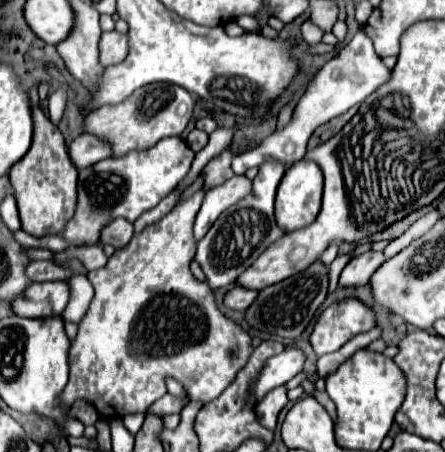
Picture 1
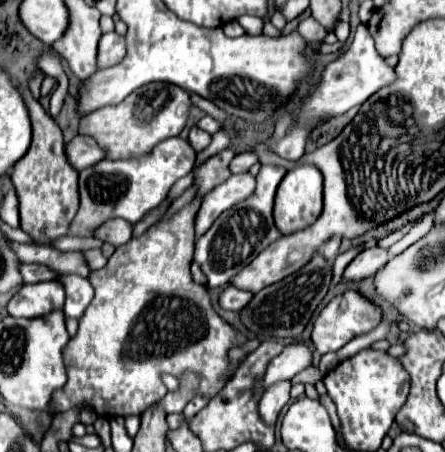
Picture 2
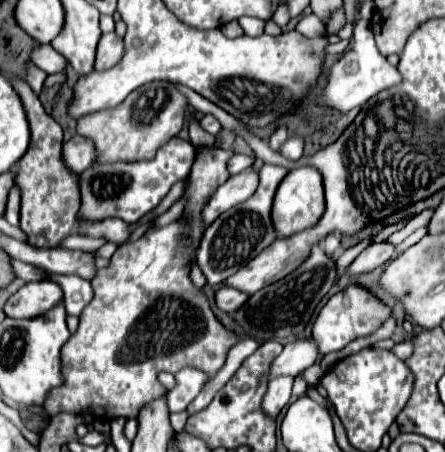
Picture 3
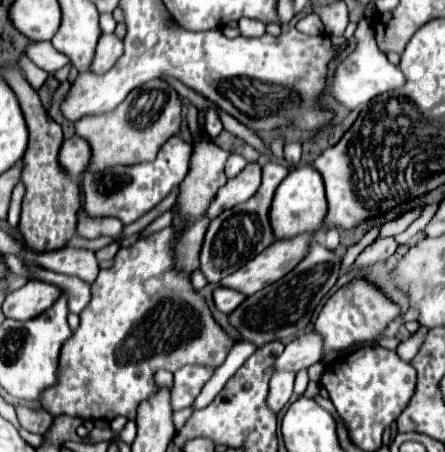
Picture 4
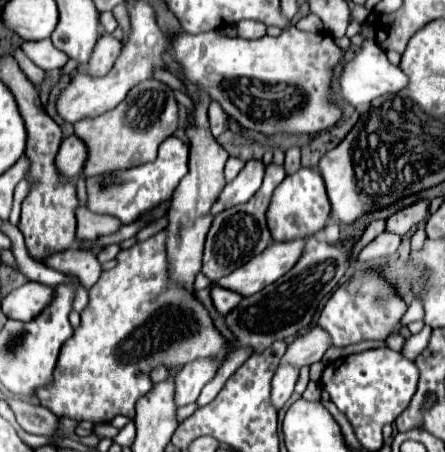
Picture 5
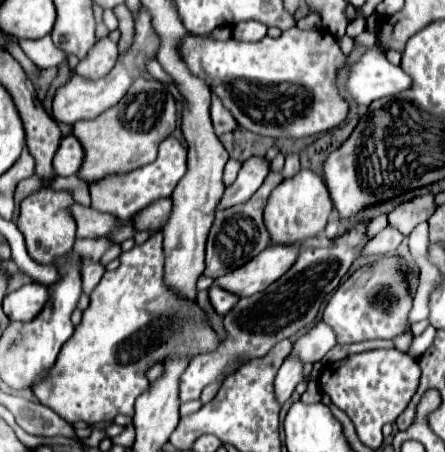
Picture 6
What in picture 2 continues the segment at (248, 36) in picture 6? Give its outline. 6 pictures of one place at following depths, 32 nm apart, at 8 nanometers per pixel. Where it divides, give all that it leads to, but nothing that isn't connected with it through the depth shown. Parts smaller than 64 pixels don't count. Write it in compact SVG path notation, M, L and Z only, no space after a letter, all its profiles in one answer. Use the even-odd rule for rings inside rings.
M240 16L238 24L248 32L248 34L262 34L262 20L256 16Z

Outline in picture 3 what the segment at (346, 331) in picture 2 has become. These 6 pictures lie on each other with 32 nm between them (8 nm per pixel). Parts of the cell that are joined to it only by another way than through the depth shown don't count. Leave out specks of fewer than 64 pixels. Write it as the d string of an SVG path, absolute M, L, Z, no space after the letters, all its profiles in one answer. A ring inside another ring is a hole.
M348 286L346 290L332 296L328 300L328 304L320 310L320 314L314 322L314 328L312 328L312 338L316 340L320 354L336 352L336 350L342 350L354 338L372 334L388 316L390 316L390 308L386 308L370 292L366 292L360 286Z

